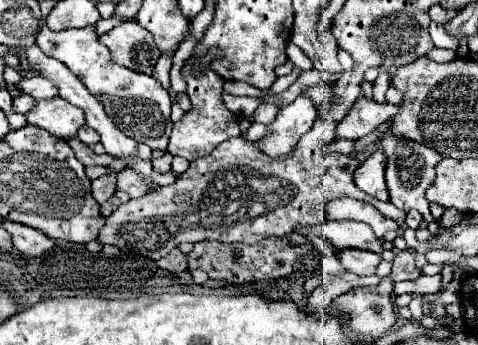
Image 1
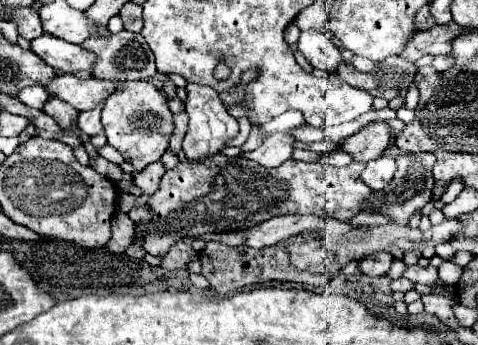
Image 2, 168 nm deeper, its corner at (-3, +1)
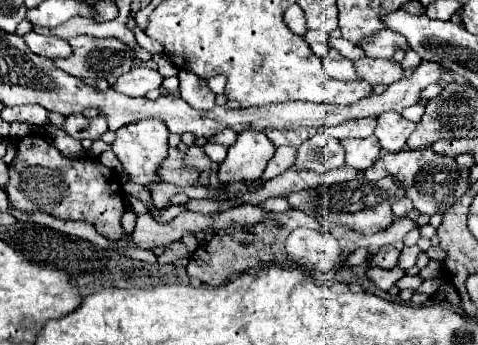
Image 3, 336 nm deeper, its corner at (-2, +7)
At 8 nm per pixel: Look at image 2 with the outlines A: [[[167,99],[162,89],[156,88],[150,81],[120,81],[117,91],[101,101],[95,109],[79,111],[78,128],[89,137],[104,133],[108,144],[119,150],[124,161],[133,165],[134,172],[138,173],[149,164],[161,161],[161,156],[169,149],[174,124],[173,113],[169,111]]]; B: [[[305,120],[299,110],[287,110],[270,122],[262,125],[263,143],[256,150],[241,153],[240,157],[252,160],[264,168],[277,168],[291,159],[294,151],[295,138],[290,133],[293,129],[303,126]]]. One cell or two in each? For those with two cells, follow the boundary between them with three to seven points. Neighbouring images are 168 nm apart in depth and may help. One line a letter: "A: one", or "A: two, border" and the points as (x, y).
A: two, border (104, 101), (100, 115), (104, 132)
B: one

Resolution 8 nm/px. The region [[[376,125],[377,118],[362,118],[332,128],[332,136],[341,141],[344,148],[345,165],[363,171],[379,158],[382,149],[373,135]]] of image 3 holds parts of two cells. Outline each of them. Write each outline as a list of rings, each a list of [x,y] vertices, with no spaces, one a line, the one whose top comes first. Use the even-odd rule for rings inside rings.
[[[362,118],[361,120],[349,120],[347,123],[332,128],[332,136],[342,141],[345,138],[369,138],[373,136],[377,125],[377,118]]]
[[[374,135],[362,139],[345,138],[341,144],[345,151],[345,165],[359,171],[370,168],[382,153],[379,141]]]

